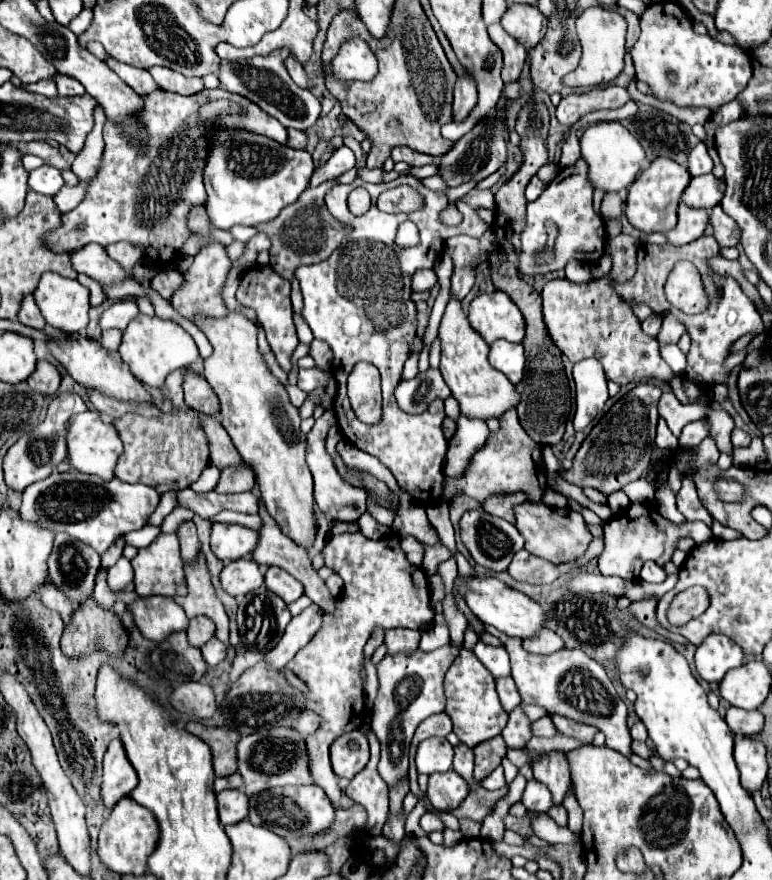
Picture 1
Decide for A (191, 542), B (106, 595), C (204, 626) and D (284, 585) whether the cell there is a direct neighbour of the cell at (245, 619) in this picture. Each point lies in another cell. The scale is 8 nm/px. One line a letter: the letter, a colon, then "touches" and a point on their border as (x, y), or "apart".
A: apart
B: apart
C: apart
D: touches (276, 594)

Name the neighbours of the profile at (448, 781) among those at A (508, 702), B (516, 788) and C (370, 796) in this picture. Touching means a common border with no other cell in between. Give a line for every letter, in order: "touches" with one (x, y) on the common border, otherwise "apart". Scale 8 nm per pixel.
A: apart
B: apart
C: apart

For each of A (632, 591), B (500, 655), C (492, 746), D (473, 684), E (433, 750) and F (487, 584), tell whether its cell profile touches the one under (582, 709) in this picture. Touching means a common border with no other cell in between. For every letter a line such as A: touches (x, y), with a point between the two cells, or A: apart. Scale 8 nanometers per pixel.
A: apart
B: touches (508, 658)
C: apart
D: apart
E: apart
F: touches (503, 632)

